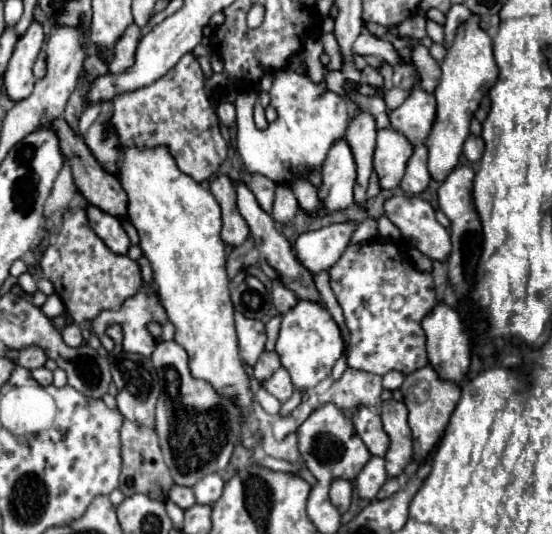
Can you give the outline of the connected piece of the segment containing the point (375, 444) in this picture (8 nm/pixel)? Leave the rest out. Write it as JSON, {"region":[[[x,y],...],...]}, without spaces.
{"region":[[[358,406],[352,410],[352,422],[354,422],[356,434],[362,438],[370,454],[384,456],[388,448],[388,436],[382,428],[380,416],[366,406]]]}

